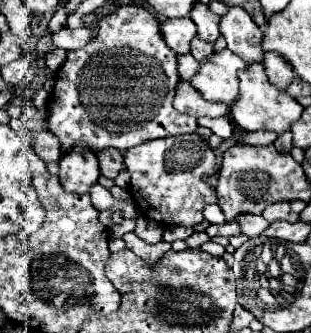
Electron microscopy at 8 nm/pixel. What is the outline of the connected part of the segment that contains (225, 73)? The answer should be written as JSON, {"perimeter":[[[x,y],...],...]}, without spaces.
{"perimeter":[[[229,49],[221,53],[213,53],[207,63],[199,65],[197,75],[191,79],[191,85],[213,103],[227,105],[231,117],[231,109],[239,99],[239,71],[247,71],[247,63],[233,55]]]}

